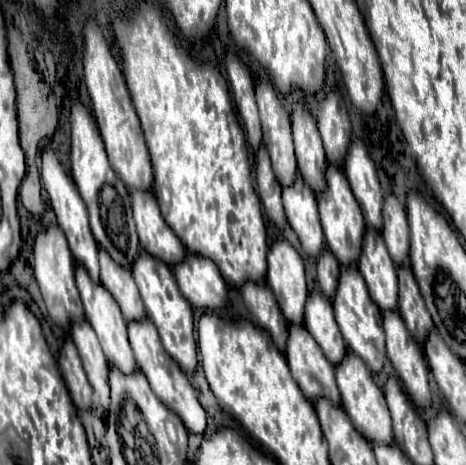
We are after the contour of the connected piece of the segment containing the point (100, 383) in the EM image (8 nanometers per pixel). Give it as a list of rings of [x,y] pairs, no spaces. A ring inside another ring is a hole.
[[[82,322],[82,324],[70,326],[70,336],[78,348],[78,354],[82,356],[82,364],[86,368],[86,376],[90,380],[90,386],[94,388],[94,394],[98,396],[102,408],[108,410],[110,406],[110,388],[108,388],[110,366],[104,358],[96,332],[92,330],[88,322]]]

